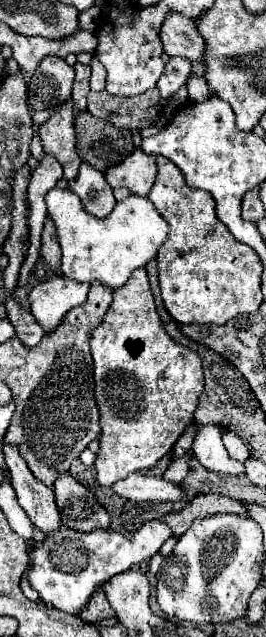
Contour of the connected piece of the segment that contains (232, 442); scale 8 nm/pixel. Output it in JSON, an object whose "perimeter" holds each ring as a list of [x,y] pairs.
{"perimeter":[[[226,430],[226,432],[224,432],[222,442],[224,442],[224,446],[226,446],[226,450],[230,452],[230,456],[232,456],[232,458],[236,458],[236,460],[240,460],[240,462],[246,462],[246,460],[250,458],[248,448],[244,446],[244,442],[240,442],[240,438],[238,438],[236,434],[232,434],[230,430]]]}

